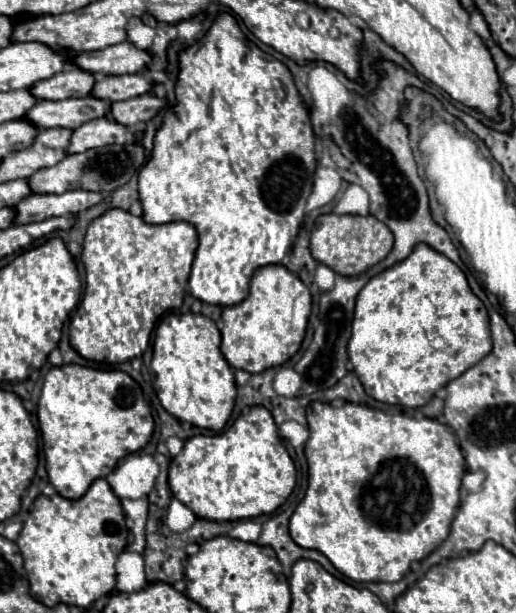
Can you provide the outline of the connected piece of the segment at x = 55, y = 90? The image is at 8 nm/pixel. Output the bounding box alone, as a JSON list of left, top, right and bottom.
[28,67,94,99]

